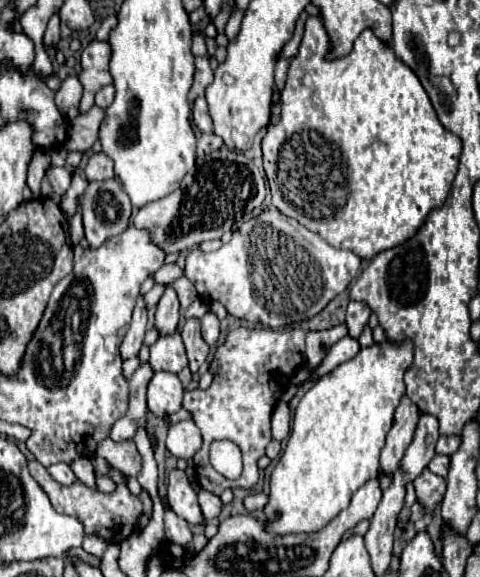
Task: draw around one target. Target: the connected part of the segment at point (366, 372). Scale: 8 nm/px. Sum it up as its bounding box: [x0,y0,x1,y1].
[263,340,413,534]

